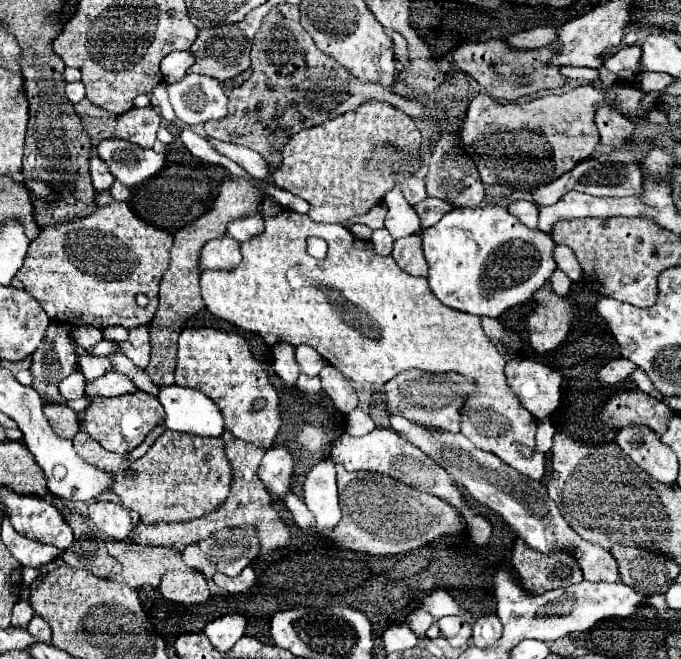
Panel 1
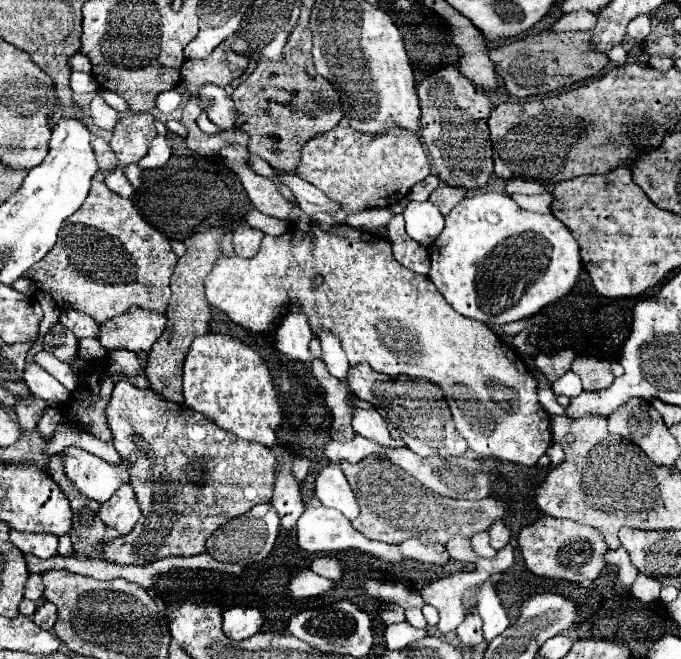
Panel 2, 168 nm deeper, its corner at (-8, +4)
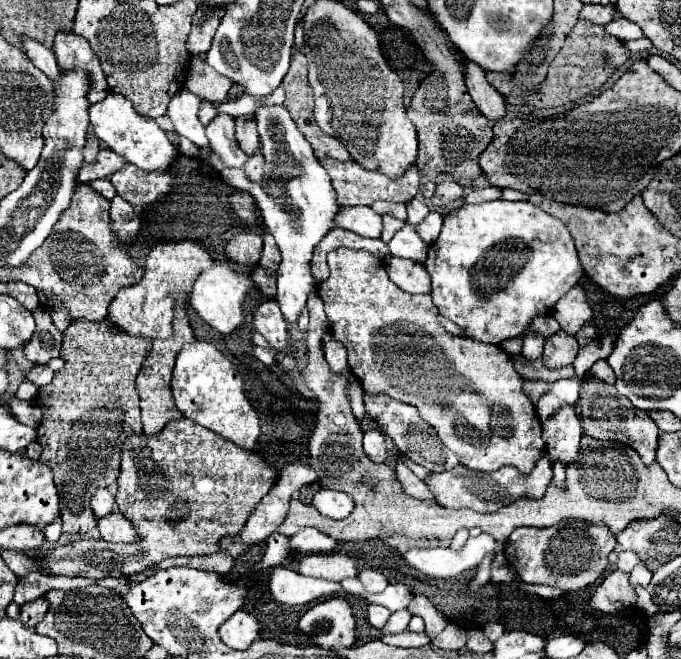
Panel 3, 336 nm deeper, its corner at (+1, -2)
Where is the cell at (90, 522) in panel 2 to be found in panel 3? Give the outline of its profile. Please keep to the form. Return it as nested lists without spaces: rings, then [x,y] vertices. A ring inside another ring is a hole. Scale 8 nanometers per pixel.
[[[75,320],[63,334],[61,358],[65,360],[65,368],[55,374],[53,382],[39,388],[35,404],[43,410],[43,420],[37,428],[37,440],[43,446],[43,454],[39,458],[41,464],[49,466],[55,476],[55,486],[59,492],[59,508],[63,520],[63,534],[87,534],[95,528],[95,514],[91,512],[89,500],[97,488],[105,484],[113,484],[119,476],[119,452],[123,440],[129,432],[141,432],[141,412],[139,412],[139,396],[135,390],[137,372],[151,350],[151,340],[131,338],[123,332],[117,332],[103,322],[87,322]]]

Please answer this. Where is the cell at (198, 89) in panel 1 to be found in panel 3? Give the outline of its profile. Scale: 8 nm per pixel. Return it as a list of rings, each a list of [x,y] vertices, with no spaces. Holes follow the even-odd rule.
[[[219,112],[205,128],[209,146],[221,158],[225,168],[245,168],[247,154],[235,142],[235,118]]]

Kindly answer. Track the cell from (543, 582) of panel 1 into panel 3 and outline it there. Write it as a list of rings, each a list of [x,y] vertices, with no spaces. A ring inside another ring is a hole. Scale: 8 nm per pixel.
[[[557,524],[551,528],[517,528],[507,540],[505,556],[519,578],[527,584],[557,586],[565,592],[593,584],[607,568],[607,554],[615,548],[615,536],[607,526],[595,524]]]

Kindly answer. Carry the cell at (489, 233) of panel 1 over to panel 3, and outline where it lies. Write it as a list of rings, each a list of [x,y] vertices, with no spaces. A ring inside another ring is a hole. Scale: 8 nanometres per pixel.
[[[507,200],[465,204],[459,210],[449,212],[445,216],[439,238],[429,246],[425,268],[431,276],[431,296],[435,306],[439,308],[439,314],[463,328],[469,338],[487,344],[501,344],[507,338],[519,336],[535,316],[549,314],[549,310],[583,276],[573,238],[565,224],[551,214],[539,210],[531,202]]]

